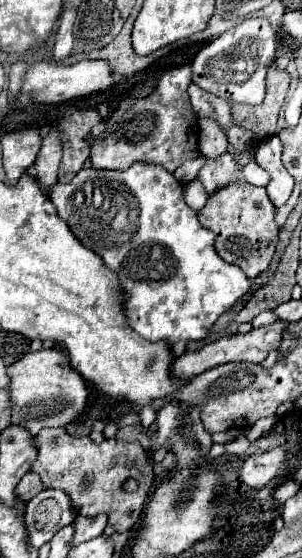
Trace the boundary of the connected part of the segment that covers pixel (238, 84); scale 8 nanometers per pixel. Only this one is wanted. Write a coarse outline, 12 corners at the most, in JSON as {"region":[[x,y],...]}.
{"region":[[265,17],[219,35],[193,83],[235,103],[265,97],[277,35]]}

